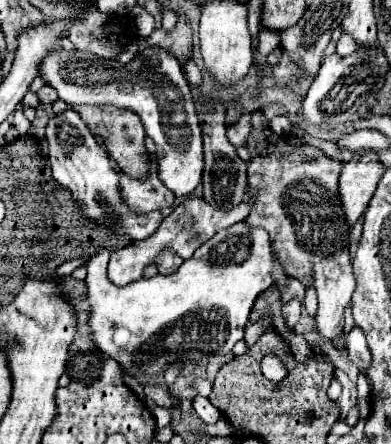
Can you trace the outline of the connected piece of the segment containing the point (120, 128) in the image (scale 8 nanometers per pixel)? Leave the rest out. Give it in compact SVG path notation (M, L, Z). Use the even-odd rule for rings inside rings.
M54 101L52 103L52 111L58 115L58 113L64 113L66 109L74 109L80 119L86 123L86 127L94 133L94 137L102 139L102 143L106 145L110 157L116 161L118 169L124 169L126 175L130 177L146 177L144 173L148 173L148 149L144 145L144 127L142 127L142 121L140 117L130 111L130 109L122 109L122 107L112 107L112 105L102 105L102 107L96 107L96 105L68 105L64 101Z

